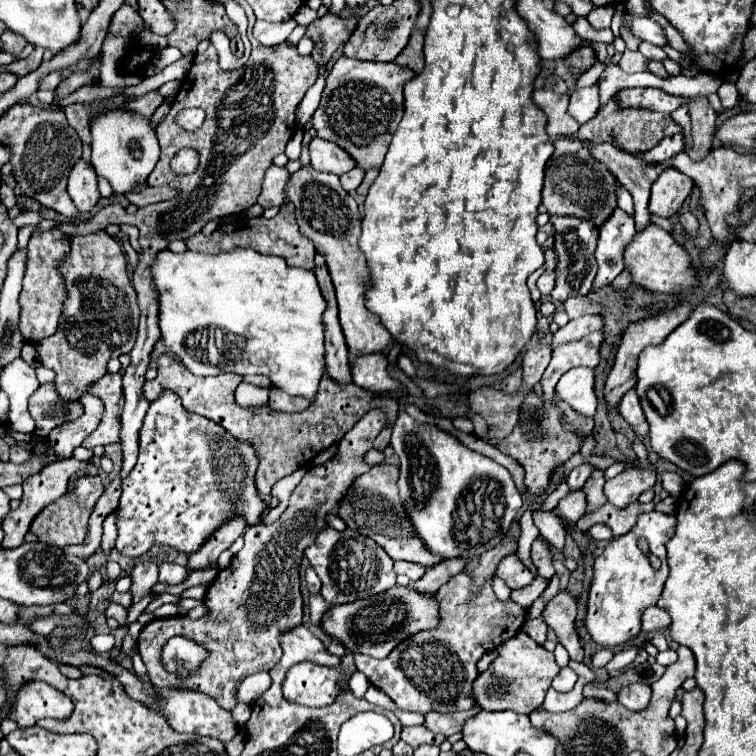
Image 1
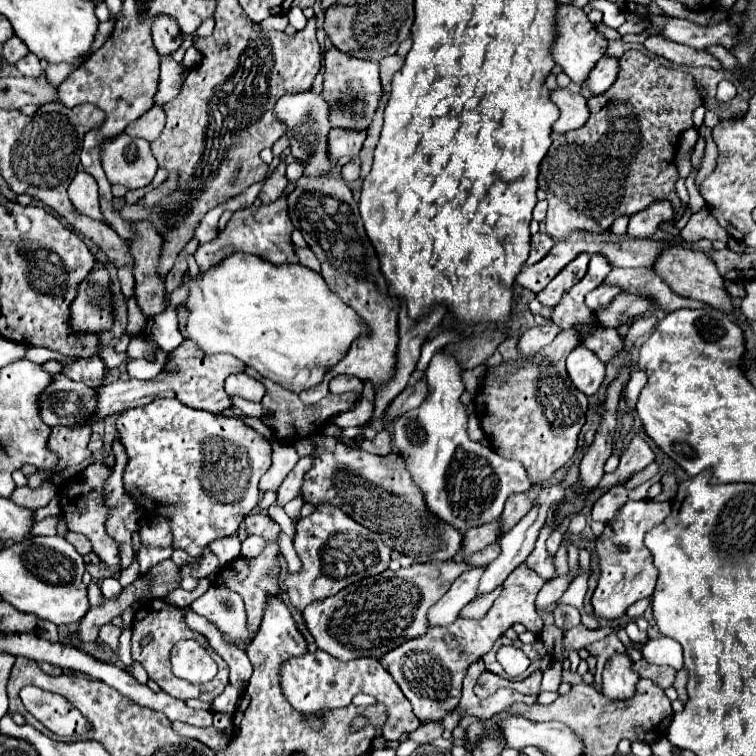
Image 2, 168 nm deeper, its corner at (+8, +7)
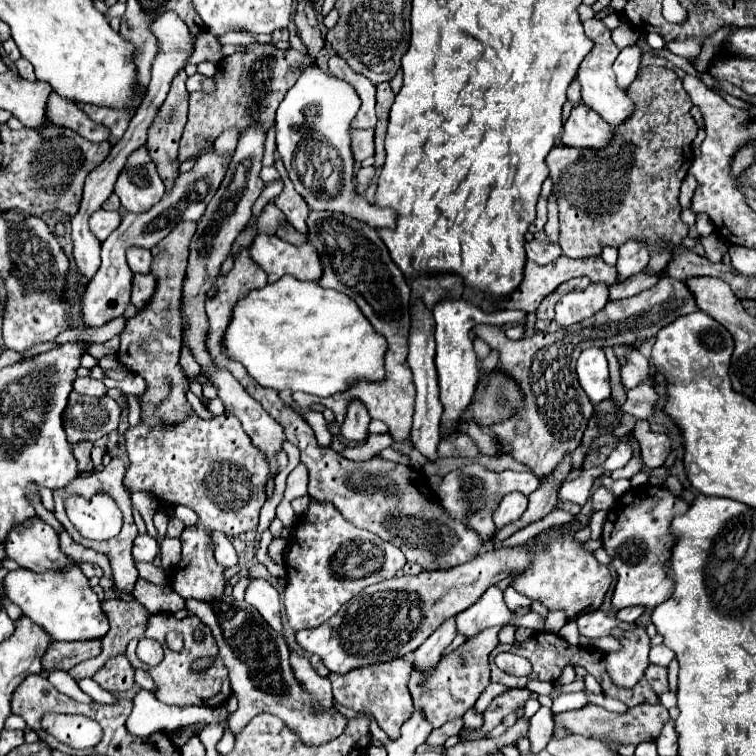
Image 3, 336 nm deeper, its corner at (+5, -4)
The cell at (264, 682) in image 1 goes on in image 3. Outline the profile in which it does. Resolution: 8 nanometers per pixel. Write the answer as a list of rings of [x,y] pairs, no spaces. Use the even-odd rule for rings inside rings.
[[[139,689],[133,713],[127,719],[127,729],[133,735],[147,737],[155,731],[171,733],[175,727],[205,723],[205,725],[229,725],[229,711],[225,707],[171,707],[159,703],[151,691]]]

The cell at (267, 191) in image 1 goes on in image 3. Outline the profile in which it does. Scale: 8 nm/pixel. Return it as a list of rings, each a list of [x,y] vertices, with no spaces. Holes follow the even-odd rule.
[[[277,157],[277,161],[275,161],[275,167],[277,167],[277,171],[279,171],[279,175],[281,175],[281,179],[283,179],[283,191],[281,191],[281,195],[275,199],[275,205],[283,211],[283,215],[285,215],[285,219],[297,229],[297,231],[301,231],[301,233],[305,233],[307,231],[307,225],[305,225],[305,219],[307,219],[307,211],[309,211],[309,207],[307,207],[307,203],[303,203],[303,199],[297,195],[297,191],[291,187],[291,179],[289,179],[289,175],[287,175],[287,169],[283,167],[283,161]]]

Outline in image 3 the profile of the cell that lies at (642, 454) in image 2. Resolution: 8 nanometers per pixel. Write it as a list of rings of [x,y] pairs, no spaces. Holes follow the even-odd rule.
[[[637,421],[635,439],[641,445],[641,459],[643,459],[643,463],[649,469],[661,467],[663,461],[669,455],[669,447],[671,447],[669,437],[663,435],[663,433],[653,433],[647,421]]]

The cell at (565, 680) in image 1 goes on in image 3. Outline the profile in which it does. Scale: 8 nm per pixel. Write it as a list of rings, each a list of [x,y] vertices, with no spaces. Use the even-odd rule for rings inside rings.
[[[541,707],[529,721],[529,741],[531,741],[531,751],[539,753],[545,749],[553,735],[553,711],[549,707]]]

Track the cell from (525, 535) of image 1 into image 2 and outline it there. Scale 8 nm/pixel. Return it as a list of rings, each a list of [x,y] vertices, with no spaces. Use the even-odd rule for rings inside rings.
[[[526,564],[518,566],[506,580],[502,594],[496,598],[488,614],[480,620],[466,620],[458,618],[454,624],[446,628],[430,628],[424,636],[416,640],[408,640],[402,646],[390,650],[386,656],[382,656],[382,666],[392,674],[392,678],[402,688],[404,696],[412,702],[414,714],[420,718],[420,722],[442,720],[458,706],[460,692],[462,692],[462,680],[466,676],[466,670],[472,662],[480,660],[484,654],[490,652],[492,644],[516,622],[524,624],[526,630],[540,634],[542,632],[542,618],[536,612],[534,600],[538,590],[542,588],[544,580],[536,576]]]

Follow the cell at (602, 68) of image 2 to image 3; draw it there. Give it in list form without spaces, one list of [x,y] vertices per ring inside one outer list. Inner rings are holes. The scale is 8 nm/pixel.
[[[625,47],[619,57],[613,63],[613,71],[617,73],[617,85],[621,91],[627,91],[631,81],[637,77],[639,63],[641,63],[641,51],[637,47]]]

